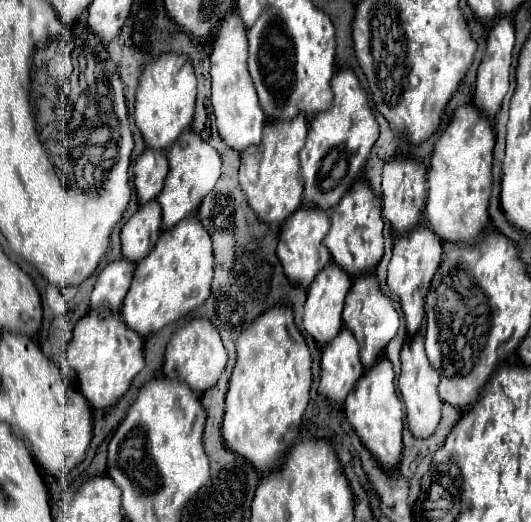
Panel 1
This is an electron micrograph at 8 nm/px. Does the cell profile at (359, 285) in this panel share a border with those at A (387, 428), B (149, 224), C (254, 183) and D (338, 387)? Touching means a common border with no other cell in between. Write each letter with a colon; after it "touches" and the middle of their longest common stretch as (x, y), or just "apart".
A: touches (375, 362)
B: apart
C: apart
D: touches (357, 344)

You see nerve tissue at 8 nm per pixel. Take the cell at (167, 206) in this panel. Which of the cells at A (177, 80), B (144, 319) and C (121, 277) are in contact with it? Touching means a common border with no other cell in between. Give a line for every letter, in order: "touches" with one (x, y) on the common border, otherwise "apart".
A: touches (177, 137)
B: touches (179, 221)
C: apart

